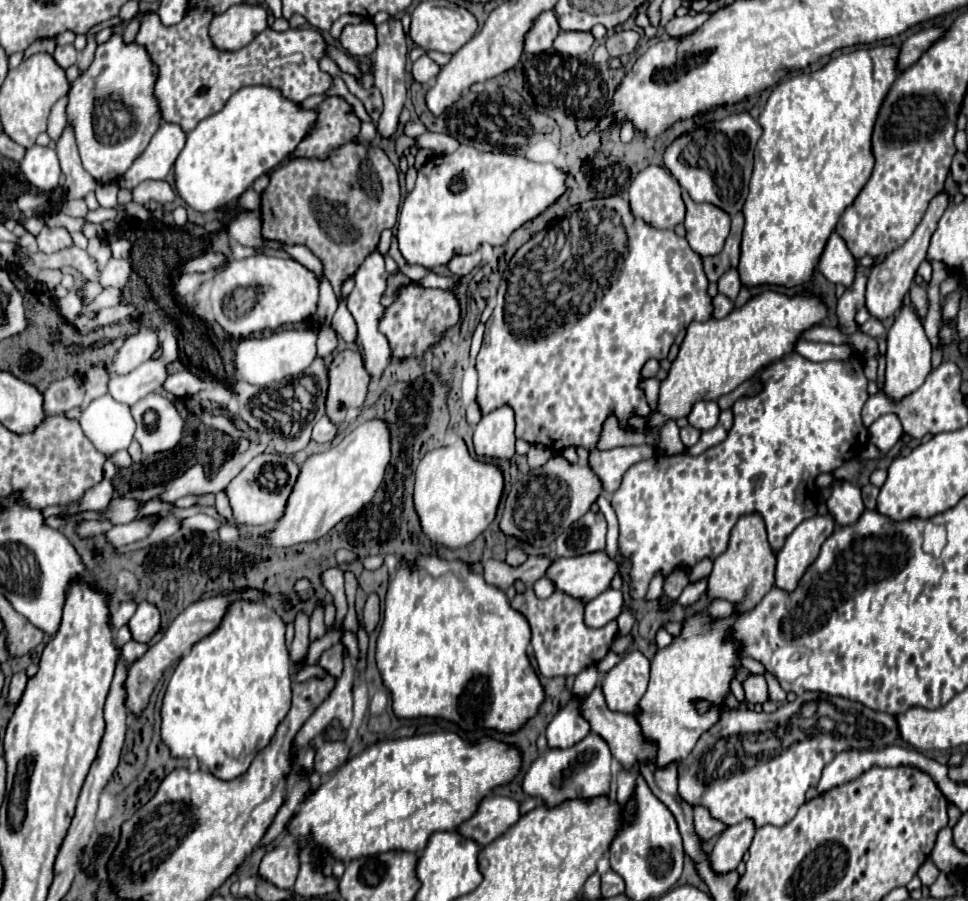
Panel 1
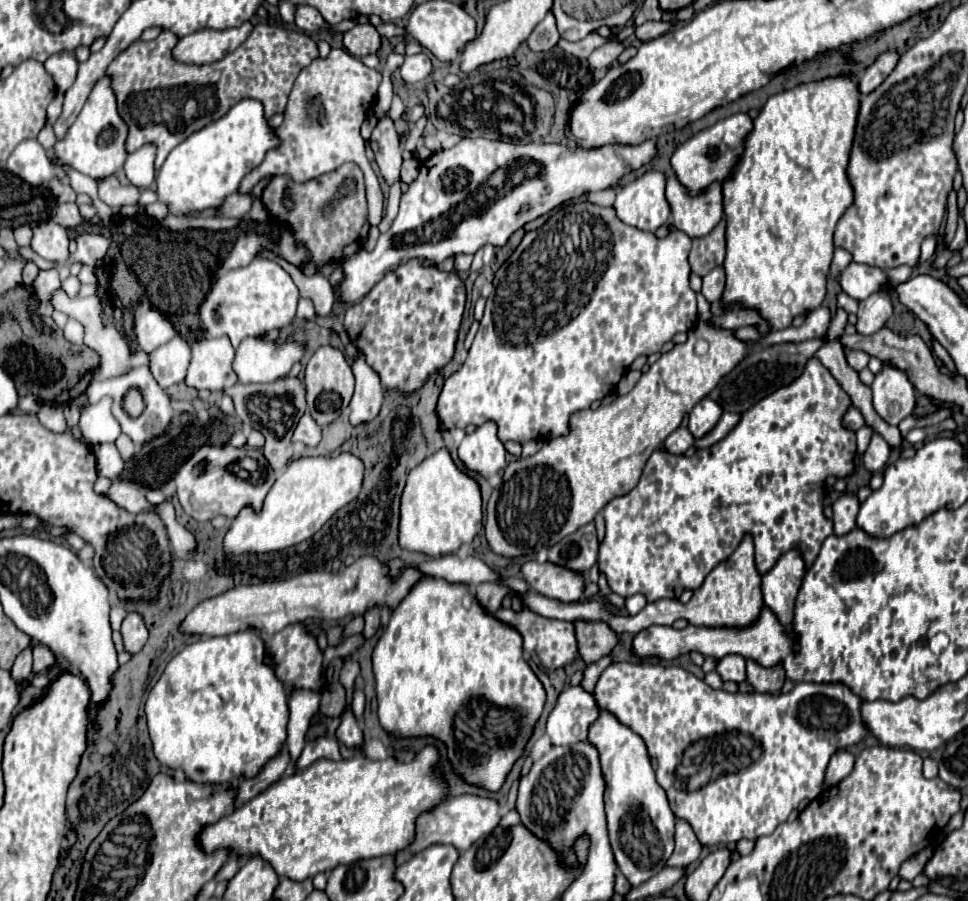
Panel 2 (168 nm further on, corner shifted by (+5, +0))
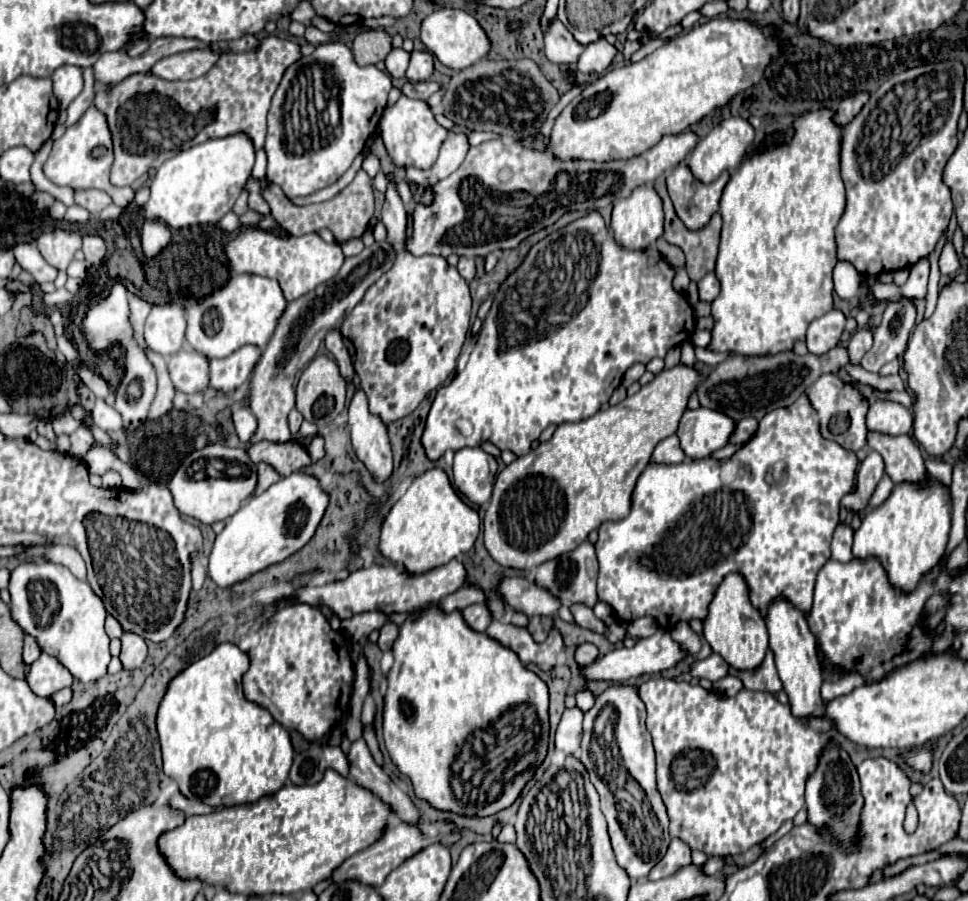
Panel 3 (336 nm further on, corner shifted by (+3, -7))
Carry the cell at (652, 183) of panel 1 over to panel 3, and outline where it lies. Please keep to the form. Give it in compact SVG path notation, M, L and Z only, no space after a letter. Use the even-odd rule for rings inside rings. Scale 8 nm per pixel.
M653 185L637 187L627 199L613 205L615 239L629 249L641 249L663 235L663 201Z

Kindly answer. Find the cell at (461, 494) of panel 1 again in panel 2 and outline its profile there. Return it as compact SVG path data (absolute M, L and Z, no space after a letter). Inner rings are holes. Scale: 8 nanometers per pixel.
M445 448L431 454L409 472L399 508L401 548L427 556L445 556L457 552L461 544L469 544L481 528L483 508L479 484L455 466Z

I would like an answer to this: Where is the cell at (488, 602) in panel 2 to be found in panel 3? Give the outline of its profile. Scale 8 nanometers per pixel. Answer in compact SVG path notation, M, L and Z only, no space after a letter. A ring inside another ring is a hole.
M469 605L463 609L463 619L475 631L485 631L491 623L491 613L485 605Z

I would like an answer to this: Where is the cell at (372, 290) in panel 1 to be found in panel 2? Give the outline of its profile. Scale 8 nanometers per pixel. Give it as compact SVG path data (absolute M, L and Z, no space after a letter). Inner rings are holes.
M363 354L357 356L353 362L353 374L355 374L355 394L351 398L349 410L351 410L351 424L359 426L365 422L371 422L383 404L383 388L379 384L379 376L371 366L365 364Z

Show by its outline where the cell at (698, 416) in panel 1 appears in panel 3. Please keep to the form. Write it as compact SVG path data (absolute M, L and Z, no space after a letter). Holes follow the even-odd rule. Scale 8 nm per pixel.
M699 407L695 411L685 411L681 417L677 437L689 459L709 457L715 449L727 445L729 435L733 433L735 421L719 411Z

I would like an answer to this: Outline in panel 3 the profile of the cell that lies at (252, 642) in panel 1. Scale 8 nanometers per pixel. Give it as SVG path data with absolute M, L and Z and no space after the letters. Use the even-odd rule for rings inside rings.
M233 643L217 645L209 655L197 659L179 671L167 685L157 709L157 733L163 751L163 773L179 783L185 797L189 791L207 805L243 805L255 803L261 795L283 787L293 763L289 733L275 723L273 715L245 697L241 677L249 669L249 655Z

